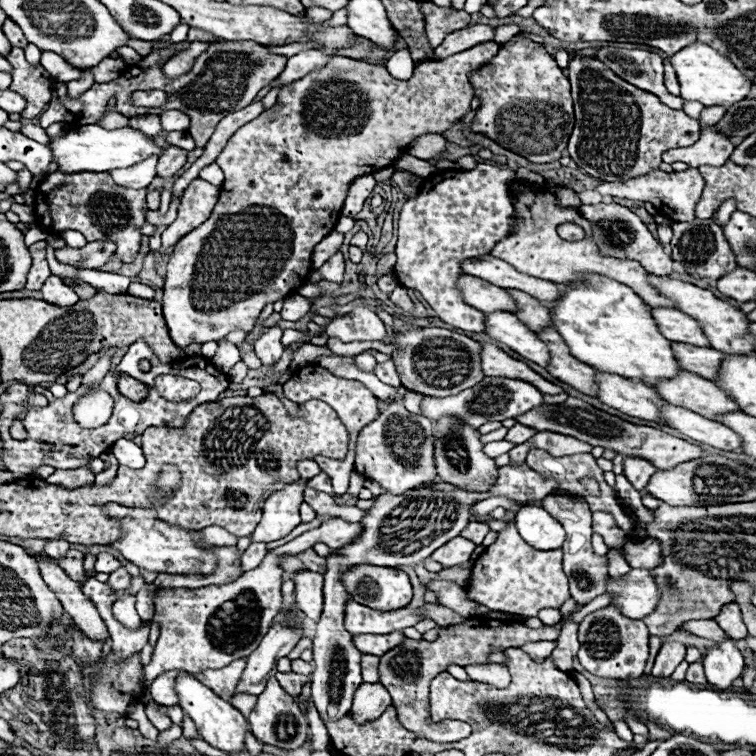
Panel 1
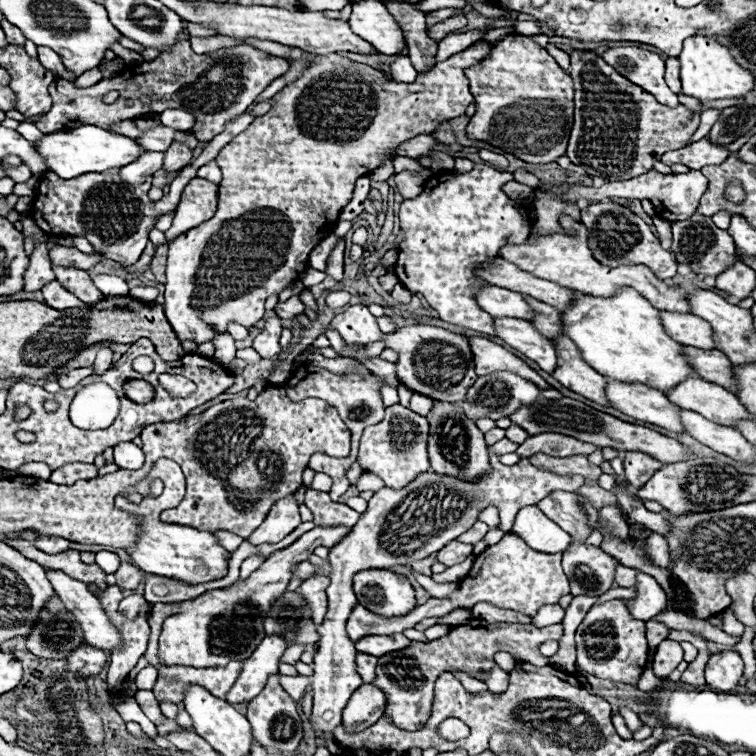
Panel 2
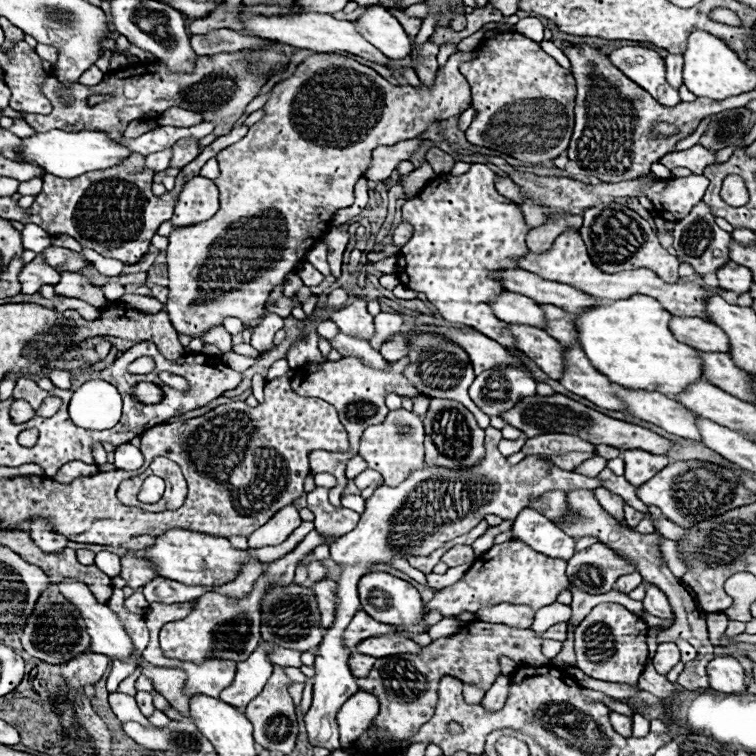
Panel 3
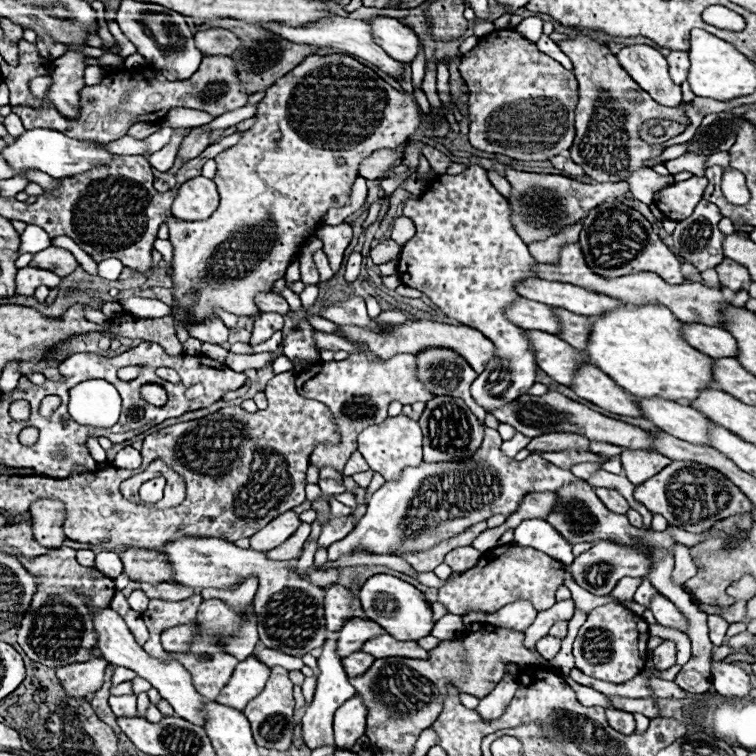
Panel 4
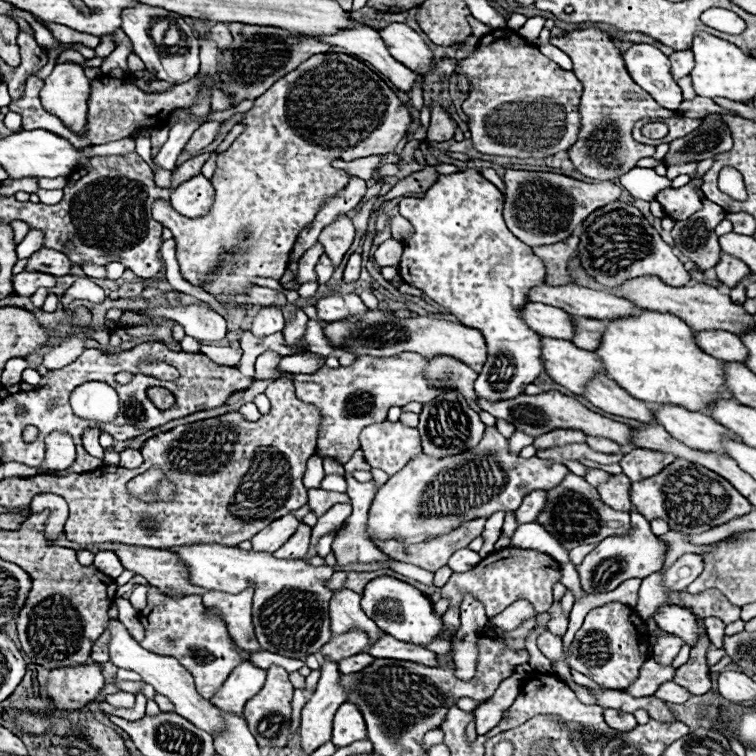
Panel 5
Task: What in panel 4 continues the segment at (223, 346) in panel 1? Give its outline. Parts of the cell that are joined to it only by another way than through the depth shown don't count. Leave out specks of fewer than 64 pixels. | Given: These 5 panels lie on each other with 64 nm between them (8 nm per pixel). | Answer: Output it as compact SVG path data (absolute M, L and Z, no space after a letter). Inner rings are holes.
M220 318L206 320L206 324L192 324L188 332L190 336L202 342L210 342L210 344L224 344L228 340L228 328L222 324Z

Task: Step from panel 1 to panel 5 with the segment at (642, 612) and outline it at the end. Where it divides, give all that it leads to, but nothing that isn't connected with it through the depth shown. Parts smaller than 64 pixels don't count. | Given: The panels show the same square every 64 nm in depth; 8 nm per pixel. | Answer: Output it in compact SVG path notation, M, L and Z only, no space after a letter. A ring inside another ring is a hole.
M666 602L654 614L656 614L658 628L680 636L690 646L694 646L694 636L698 636L698 626L696 626L696 620L694 620L692 612L688 612L686 608L680 608L676 604Z

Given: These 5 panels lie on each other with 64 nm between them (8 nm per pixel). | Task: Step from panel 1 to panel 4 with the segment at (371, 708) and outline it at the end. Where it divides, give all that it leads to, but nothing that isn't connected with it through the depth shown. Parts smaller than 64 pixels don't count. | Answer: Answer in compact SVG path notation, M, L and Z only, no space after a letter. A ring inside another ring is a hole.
M354 696L338 708L334 716L334 734L336 734L336 746L350 750L360 736L364 736L366 730L366 704L360 696Z

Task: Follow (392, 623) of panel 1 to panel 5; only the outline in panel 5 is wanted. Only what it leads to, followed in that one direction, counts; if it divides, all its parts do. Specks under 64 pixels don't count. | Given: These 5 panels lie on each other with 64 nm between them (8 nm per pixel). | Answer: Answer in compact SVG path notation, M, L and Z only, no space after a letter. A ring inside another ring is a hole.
M502 548L492 554L496 560L488 564L488 556L474 566L470 572L452 574L446 586L442 586L442 598L450 600L450 608L458 608L466 594L474 596L478 602L484 604L488 616L500 614L506 606L516 600L528 600L534 604L536 612L546 612L552 602L552 586L560 582L560 564L550 556L536 552L536 550L522 550L522 548ZM352 628L350 632L344 632L340 636L334 636L328 644L322 646L322 654L328 656L334 662L340 662L342 658L354 656L358 652L364 652L366 644L370 644L370 638L364 630L360 628Z

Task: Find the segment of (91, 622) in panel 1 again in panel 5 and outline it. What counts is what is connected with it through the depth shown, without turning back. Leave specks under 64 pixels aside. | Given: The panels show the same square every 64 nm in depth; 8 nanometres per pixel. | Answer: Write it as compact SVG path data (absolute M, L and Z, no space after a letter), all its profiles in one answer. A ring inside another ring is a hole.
M108 618L108 626L106 630L110 632L110 644L108 644L108 654L110 654L110 662L118 668L128 668L134 670L142 676L142 680L146 684L152 684L156 688L158 694L166 696L168 700L172 700L172 704L176 706L176 714L180 714L182 718L186 718L188 722L192 722L194 726L206 730L208 734L214 734L218 728L222 728L222 718L218 718L218 708L214 704L210 704L208 700L204 700L202 696L198 696L196 688L194 688L194 680L190 676L190 672L174 658L170 656L158 656L152 654L148 650L144 650L126 630L126 626L118 620L118 618Z

